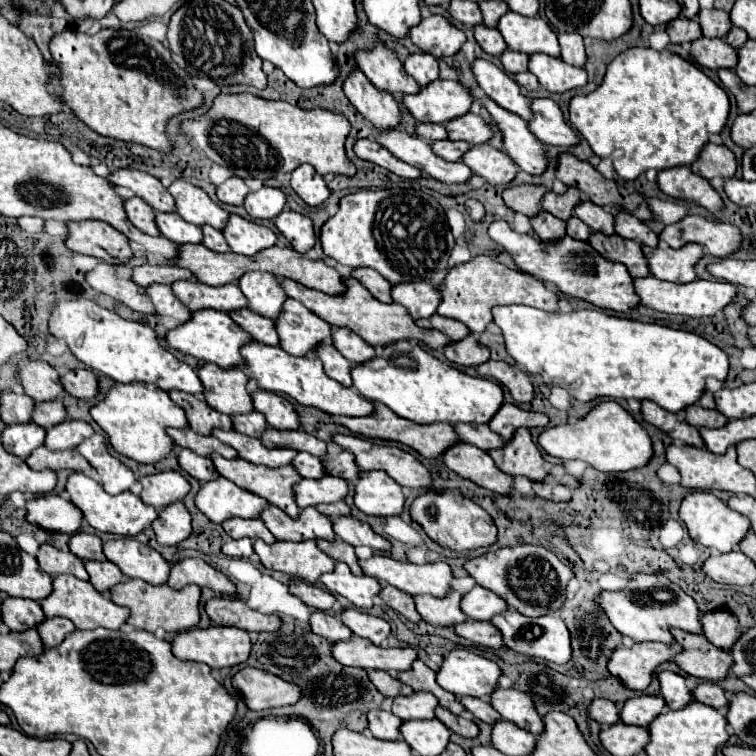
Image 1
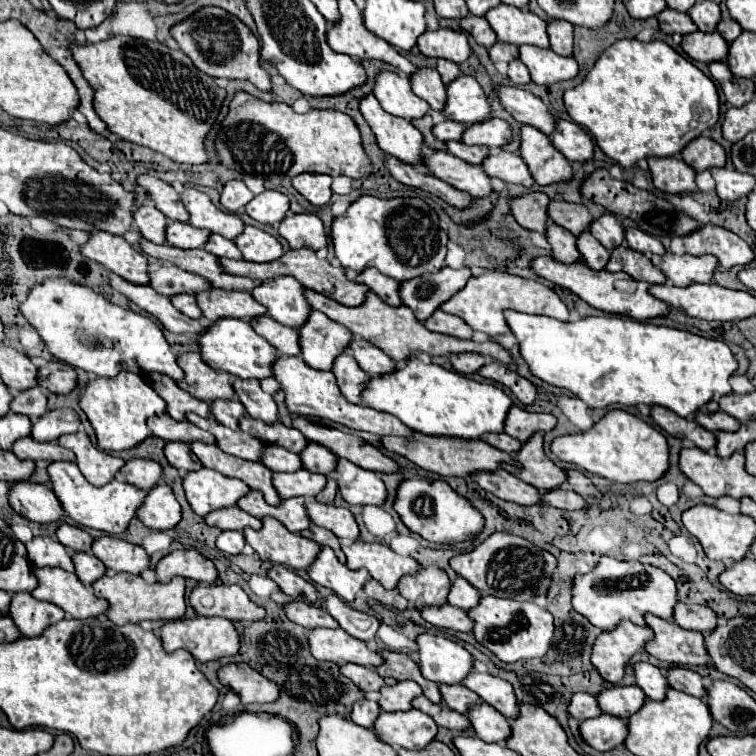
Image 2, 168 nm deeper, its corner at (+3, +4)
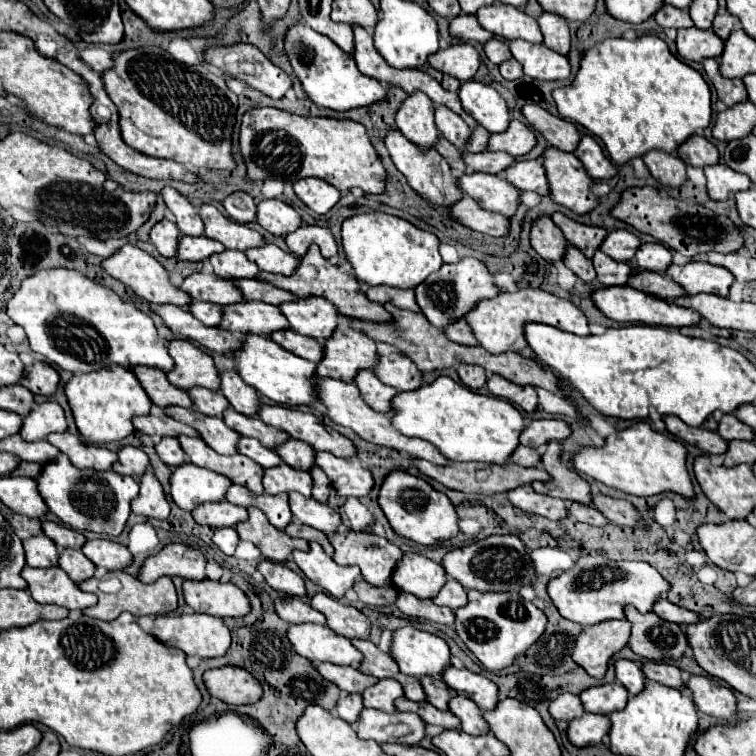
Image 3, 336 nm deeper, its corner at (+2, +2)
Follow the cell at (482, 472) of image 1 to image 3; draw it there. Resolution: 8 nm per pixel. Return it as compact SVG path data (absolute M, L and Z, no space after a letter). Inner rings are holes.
M531 484L517 486L509 492L505 492L505 496L513 506L521 508L527 514L539 514L549 520L559 520L559 518L567 516L567 502L565 500L559 500L559 498L553 498L547 494L539 494L531 488Z

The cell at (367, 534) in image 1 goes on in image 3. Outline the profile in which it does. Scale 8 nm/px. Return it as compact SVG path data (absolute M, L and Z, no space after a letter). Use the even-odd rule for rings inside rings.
M289 494L289 502L291 502L291 510L293 516L297 520L301 520L307 526L313 526L321 532L325 532L327 536L333 536L337 532L337 528L341 526L341 516L337 510L333 510L327 504L317 502L315 498L305 498L303 494Z

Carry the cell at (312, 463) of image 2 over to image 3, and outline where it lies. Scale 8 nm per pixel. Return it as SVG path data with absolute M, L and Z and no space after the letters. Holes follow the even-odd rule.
M289 440L281 448L277 448L277 452L279 452L279 456L283 458L285 464L289 464L297 470L309 472L315 464L315 450L311 446L307 446L307 442Z

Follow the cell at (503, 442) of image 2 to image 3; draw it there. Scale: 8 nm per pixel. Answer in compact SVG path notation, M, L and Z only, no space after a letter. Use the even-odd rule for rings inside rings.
M517 446L515 452L511 454L511 462L519 466L539 466L539 458L541 458L541 450L529 446Z

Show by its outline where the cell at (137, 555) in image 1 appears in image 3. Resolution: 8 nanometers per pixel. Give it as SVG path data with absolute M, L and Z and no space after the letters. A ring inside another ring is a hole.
M89 540L83 546L83 554L95 562L95 566L103 566L107 570L125 570L133 564L133 554L127 546L115 540Z

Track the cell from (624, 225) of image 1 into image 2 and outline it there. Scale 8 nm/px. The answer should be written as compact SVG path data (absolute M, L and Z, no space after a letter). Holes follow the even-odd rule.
M626 228L626 242L630 244L632 250L640 252L640 254L664 254L664 246L660 240L656 240L654 236L638 230L638 228Z

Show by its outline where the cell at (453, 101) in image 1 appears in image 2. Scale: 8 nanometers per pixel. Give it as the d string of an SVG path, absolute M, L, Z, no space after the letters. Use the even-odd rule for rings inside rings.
M460 76L448 84L448 102L444 116L464 124L476 124L492 118L490 102L474 76Z

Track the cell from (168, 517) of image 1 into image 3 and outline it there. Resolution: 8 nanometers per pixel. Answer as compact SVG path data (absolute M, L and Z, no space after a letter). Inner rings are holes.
M151 468L147 470L147 474L143 474L141 492L135 498L135 502L131 502L131 510L133 514L141 514L145 518L155 518L155 520L167 520L171 514L171 506L165 498L163 486L159 484Z

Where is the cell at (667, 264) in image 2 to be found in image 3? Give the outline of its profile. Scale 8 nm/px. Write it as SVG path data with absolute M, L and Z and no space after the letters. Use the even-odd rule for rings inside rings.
M687 262L685 266L671 264L665 270L679 286L687 290L687 294L701 294L711 292L717 296L727 296L733 276L723 266L713 266L709 262Z

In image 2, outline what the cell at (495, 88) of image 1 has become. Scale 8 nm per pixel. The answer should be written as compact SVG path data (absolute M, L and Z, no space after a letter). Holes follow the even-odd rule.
M500 86L500 102L518 122L534 126L548 136L554 132L556 120L538 96L516 86Z

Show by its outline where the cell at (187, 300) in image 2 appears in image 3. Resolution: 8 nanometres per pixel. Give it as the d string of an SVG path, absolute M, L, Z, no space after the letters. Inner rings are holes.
M191 302L189 304L189 312L195 314L197 320L201 320L207 326L217 326L219 324L219 314L221 314L221 306L219 304L211 304L211 302Z

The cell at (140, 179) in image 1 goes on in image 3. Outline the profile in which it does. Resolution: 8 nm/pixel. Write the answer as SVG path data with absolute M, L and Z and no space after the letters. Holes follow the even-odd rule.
M165 186L161 190L161 196L163 196L167 208L173 212L175 224L181 230L181 234L189 234L189 236L201 236L203 234L203 220L199 218L195 206L183 194L179 194L171 186Z

